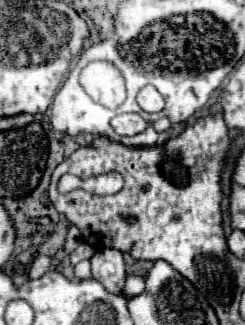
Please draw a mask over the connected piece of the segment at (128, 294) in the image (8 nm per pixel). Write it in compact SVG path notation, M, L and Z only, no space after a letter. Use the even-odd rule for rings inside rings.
M129 275L127 277L127 283L125 283L125 289L123 289L123 297L125 299L131 299L135 295L141 295L145 291L145 281L143 277L137 277L137 275Z

